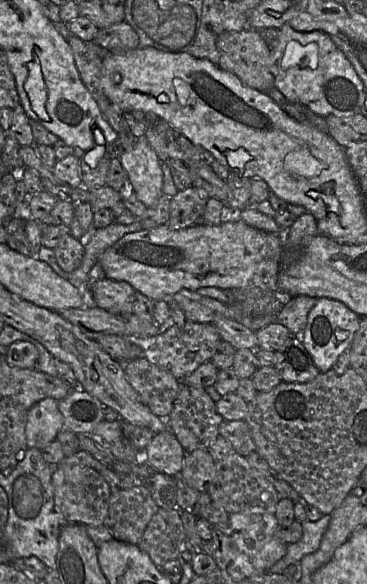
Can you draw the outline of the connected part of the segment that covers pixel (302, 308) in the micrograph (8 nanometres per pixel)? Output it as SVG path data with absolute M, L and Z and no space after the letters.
M294 296L282 306L275 322L287 327L294 337L299 337L306 326L308 313L316 302L315 297Z

